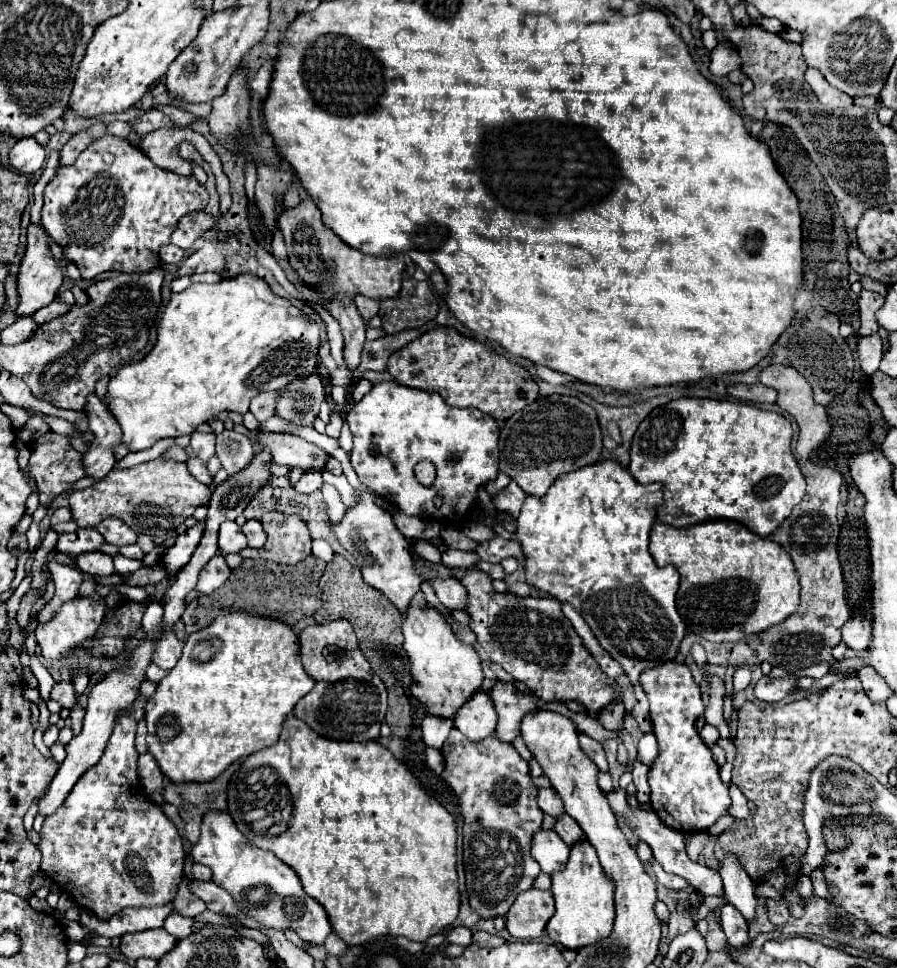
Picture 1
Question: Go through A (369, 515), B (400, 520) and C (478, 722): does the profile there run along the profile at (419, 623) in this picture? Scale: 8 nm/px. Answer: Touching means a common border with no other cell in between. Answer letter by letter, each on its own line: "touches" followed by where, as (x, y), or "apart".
A: touches (410, 602)
B: apart
C: touches (464, 703)

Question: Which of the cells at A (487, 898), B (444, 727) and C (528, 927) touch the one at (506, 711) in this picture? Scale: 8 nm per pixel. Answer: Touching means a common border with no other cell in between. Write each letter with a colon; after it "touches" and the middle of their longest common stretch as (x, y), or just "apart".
A: touches (501, 739)
B: apart
C: apart

